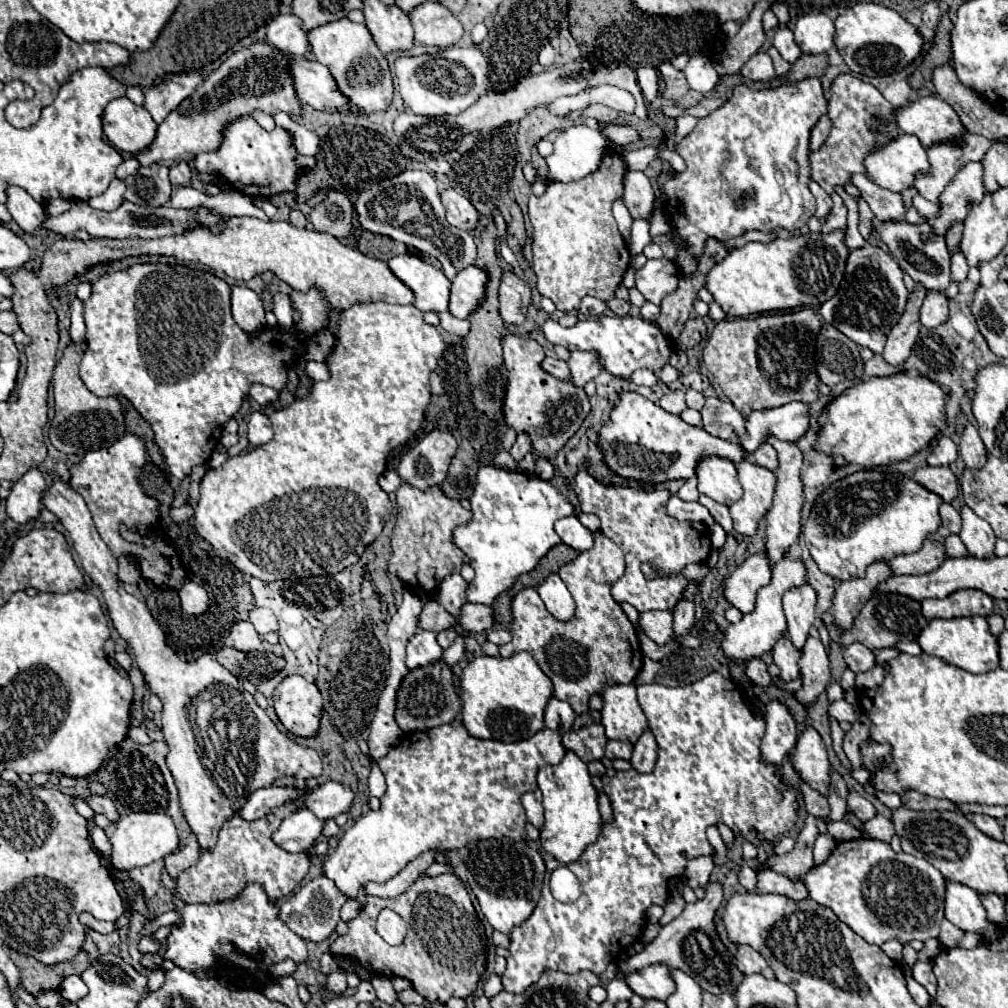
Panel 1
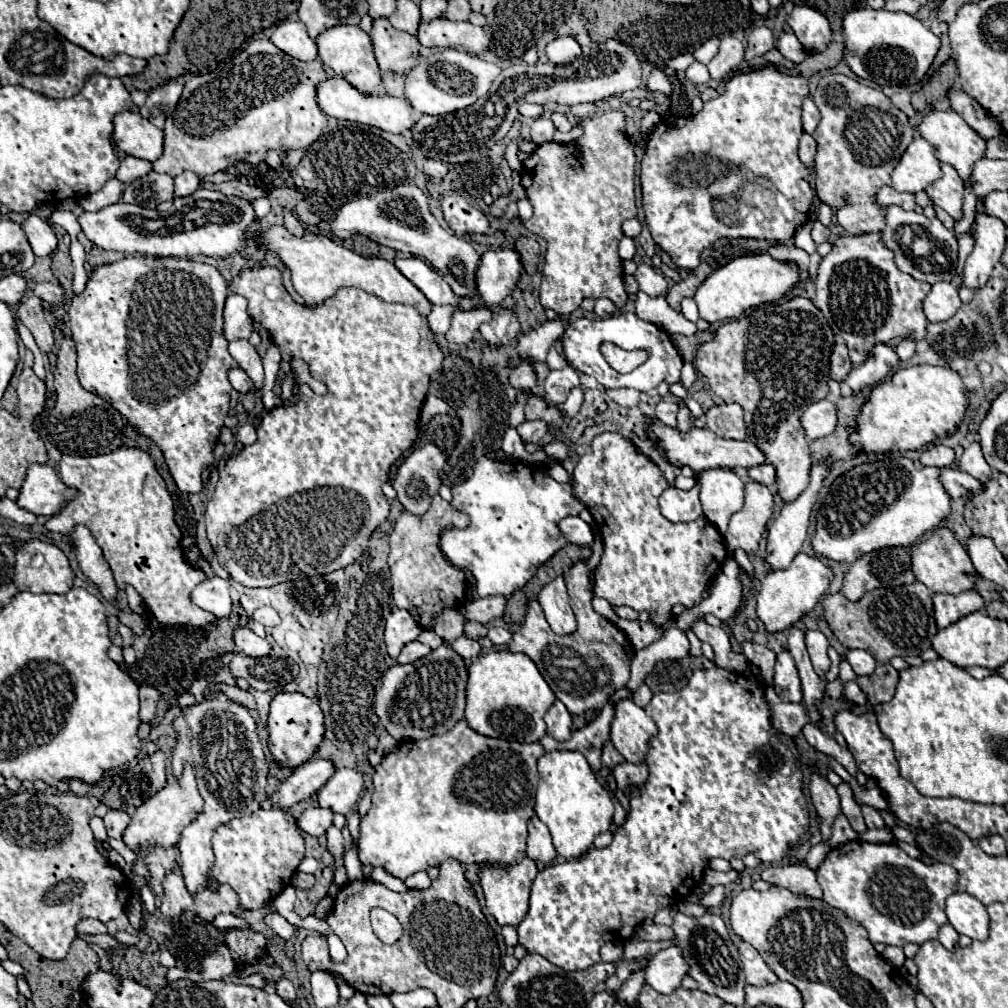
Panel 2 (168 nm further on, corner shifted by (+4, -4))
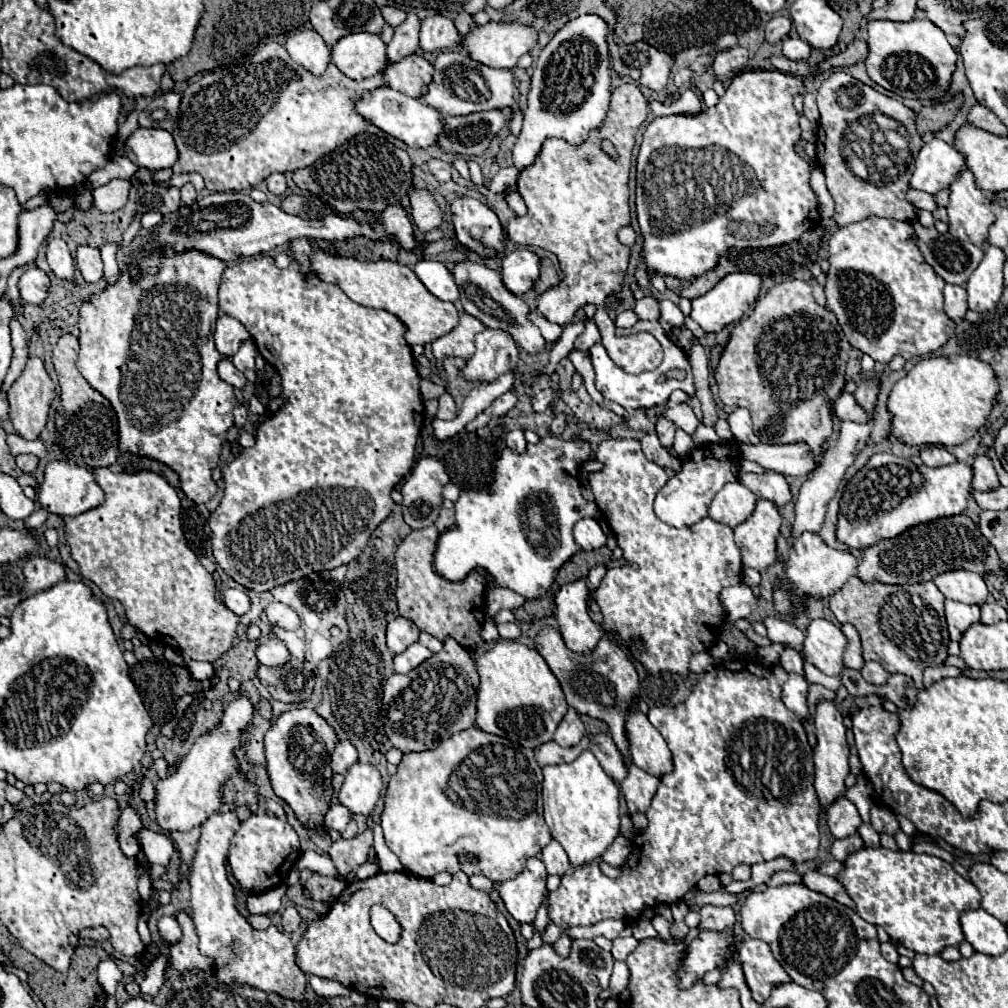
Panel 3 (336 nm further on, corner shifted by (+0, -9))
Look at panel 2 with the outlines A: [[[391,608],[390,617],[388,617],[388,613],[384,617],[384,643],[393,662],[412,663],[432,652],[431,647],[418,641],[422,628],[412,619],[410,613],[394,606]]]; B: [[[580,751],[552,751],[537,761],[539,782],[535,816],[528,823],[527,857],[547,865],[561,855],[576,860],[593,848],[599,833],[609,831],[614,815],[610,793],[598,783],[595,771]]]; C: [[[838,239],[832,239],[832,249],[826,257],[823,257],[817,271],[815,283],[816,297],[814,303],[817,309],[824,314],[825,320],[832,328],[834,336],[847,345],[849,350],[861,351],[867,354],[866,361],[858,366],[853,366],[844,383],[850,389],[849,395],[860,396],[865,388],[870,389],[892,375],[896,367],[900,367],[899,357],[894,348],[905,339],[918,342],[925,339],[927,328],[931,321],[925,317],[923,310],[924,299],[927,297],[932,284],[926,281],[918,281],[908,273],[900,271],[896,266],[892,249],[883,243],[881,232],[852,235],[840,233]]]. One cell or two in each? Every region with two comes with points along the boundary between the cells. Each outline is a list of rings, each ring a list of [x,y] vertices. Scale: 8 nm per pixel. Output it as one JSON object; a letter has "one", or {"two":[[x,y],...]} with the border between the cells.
{"A":{"two":[[417,640],[410,640],[403,646],[396,658],[397,661]]},"B":{"two":[[535,816],[547,828],[553,847],[558,854]]},"C":{"two":[[893,348],[879,343],[868,354]]}}

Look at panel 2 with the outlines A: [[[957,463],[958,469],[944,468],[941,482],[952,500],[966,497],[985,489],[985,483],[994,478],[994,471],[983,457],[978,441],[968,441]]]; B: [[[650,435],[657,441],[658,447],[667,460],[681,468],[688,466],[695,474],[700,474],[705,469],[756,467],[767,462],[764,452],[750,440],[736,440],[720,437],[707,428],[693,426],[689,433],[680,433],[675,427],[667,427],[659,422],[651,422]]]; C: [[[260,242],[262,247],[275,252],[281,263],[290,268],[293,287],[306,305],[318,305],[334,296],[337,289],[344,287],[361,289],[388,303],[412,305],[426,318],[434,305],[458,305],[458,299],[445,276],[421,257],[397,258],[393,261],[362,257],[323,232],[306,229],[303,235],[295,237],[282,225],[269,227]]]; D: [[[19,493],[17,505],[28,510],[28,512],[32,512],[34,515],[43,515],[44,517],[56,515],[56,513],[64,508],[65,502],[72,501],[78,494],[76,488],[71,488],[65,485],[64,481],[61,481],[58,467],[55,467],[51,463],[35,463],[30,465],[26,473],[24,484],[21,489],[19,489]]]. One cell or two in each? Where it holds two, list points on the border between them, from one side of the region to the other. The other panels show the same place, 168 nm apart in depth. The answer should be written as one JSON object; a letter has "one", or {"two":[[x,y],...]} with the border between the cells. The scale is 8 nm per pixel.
{"A":{"two":[[958,469],[974,476],[984,484]]},"B":"one","C":{"two":[[393,261],[393,264],[423,294],[432,306]]},"D":"one"}

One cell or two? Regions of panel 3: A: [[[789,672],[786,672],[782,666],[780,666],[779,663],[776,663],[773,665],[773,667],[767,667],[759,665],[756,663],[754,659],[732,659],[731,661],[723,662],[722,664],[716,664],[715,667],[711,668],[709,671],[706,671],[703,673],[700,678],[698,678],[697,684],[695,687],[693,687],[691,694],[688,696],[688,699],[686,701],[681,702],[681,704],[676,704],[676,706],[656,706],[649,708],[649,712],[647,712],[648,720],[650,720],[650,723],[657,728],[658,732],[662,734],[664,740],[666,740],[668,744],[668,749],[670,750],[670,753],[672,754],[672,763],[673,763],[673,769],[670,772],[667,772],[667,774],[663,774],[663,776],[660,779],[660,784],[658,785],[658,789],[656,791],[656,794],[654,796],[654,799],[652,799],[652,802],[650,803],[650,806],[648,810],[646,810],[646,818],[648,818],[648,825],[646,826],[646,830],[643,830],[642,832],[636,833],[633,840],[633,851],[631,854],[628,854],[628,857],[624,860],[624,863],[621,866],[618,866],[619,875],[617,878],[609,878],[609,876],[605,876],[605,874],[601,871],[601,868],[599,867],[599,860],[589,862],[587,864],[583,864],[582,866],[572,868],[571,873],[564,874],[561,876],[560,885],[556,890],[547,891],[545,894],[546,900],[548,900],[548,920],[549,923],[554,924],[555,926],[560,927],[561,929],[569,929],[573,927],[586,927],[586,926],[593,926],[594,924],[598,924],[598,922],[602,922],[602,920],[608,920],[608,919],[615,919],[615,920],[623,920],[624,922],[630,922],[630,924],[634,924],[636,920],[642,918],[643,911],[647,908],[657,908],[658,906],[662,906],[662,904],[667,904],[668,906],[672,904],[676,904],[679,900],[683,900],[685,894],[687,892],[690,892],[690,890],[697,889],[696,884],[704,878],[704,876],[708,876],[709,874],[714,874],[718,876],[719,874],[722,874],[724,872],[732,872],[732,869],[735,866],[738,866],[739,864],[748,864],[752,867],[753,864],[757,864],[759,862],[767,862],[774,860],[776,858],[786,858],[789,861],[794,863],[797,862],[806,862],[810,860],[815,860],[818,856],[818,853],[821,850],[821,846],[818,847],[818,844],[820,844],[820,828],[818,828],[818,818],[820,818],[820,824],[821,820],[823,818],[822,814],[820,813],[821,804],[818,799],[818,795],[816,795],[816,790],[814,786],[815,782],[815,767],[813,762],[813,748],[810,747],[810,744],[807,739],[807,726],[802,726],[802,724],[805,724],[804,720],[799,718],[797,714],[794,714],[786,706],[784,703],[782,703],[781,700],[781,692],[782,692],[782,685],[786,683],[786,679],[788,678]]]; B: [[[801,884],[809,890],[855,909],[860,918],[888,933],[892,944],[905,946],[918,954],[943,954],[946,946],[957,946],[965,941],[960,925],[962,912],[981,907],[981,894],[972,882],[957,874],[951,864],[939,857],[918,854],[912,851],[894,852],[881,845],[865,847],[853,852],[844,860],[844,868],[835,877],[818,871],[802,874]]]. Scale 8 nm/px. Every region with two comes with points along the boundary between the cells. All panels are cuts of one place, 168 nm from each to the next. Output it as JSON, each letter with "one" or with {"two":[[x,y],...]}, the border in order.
{"A":"one","B":{"two":[[835,877],[843,887],[844,892],[852,900],[855,908]]}}

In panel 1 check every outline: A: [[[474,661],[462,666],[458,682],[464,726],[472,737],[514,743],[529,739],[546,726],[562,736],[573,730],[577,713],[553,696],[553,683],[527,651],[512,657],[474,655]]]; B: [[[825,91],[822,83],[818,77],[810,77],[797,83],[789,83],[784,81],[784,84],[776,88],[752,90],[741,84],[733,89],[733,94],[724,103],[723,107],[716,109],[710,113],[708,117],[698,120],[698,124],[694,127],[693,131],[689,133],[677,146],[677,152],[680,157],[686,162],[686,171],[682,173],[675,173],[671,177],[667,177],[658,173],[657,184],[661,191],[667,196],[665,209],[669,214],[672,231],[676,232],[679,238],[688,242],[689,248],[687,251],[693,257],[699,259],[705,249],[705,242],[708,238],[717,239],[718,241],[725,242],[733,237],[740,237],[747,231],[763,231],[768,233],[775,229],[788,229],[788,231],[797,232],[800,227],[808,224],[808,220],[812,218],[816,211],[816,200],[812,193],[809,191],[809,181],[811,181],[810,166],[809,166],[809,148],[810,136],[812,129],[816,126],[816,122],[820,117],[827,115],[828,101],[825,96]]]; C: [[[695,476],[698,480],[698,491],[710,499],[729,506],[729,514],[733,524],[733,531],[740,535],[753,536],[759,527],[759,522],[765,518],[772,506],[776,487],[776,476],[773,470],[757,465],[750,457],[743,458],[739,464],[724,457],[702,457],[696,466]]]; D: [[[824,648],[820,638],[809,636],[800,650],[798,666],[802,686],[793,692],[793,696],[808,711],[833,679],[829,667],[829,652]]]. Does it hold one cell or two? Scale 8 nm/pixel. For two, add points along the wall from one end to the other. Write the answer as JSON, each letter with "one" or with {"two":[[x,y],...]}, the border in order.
{"A":{"two":[[552,695],[547,700],[543,710],[544,725]]},"B":"one","C":{"two":[[735,464],[742,494],[729,506]]},"D":"one"}

